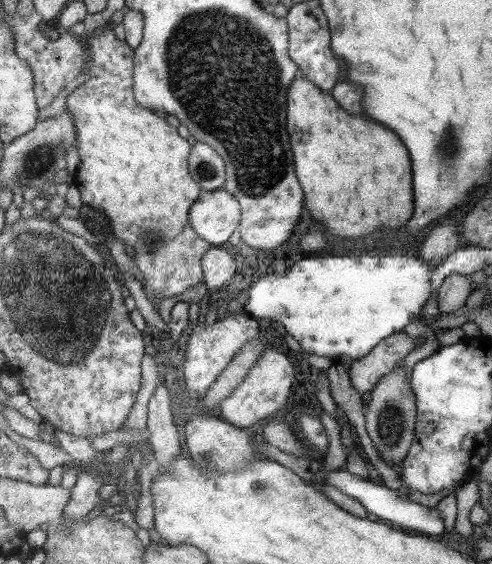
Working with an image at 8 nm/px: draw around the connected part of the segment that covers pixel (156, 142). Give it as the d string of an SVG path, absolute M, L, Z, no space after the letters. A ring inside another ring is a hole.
M97 28L81 37L87 47L88 63L78 86L67 96L66 109L71 115L77 137L79 164L71 178L71 187L77 188L81 203L101 211L109 220L111 233L124 246L135 250L131 260L140 272L143 291L153 309L159 313L157 302L181 293L202 281L201 256L210 249L188 225L188 211L200 197L200 186L187 173L189 143L177 135L163 119L137 104L132 91L132 46L115 38L113 30Z

